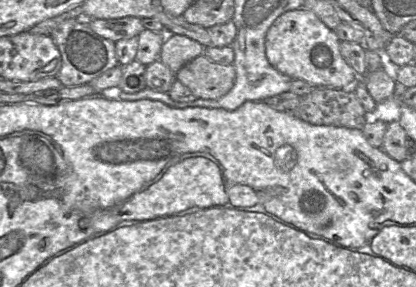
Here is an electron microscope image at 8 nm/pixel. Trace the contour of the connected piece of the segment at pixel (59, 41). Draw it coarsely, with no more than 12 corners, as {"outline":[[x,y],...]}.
{"outline":[[86,19],[49,35],[63,86],[90,83],[118,65],[115,43]]}

